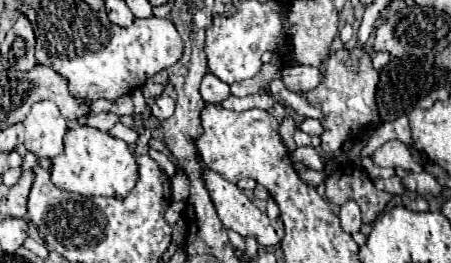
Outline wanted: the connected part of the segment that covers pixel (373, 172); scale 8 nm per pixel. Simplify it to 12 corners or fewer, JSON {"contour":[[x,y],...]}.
{"contour":[[363,157],[361,167],[371,179],[393,177],[395,169],[375,167],[369,157]]}

